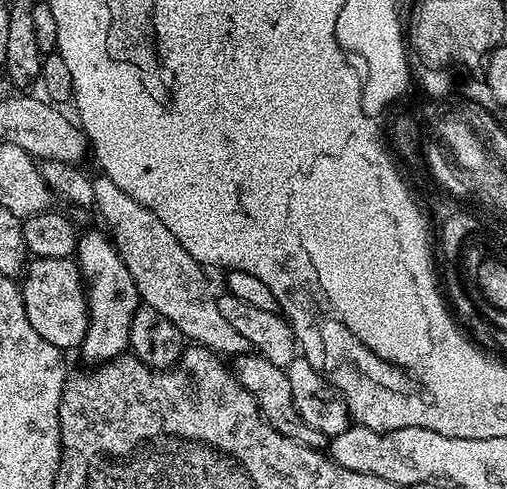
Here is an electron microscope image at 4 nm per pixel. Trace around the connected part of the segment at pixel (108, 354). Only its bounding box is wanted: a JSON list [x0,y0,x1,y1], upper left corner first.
[75,231,139,365]

